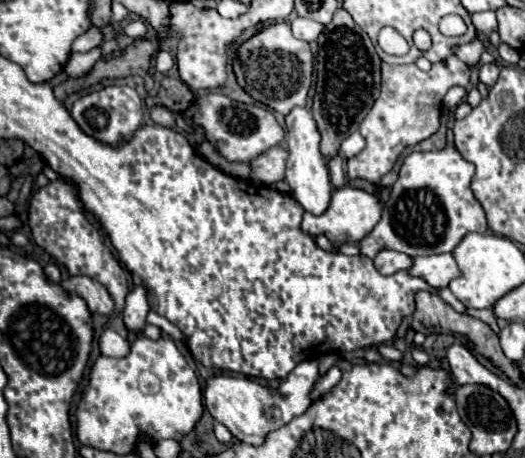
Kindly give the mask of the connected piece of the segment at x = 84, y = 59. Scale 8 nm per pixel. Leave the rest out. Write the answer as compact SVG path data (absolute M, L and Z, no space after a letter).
M93 48L91 52L85 52L85 54L73 52L73 54L69 56L69 62L67 62L67 66L65 66L65 72L67 72L69 76L83 76L83 74L87 74L87 72L93 68L93 64L95 64L99 58L101 58L101 48Z

